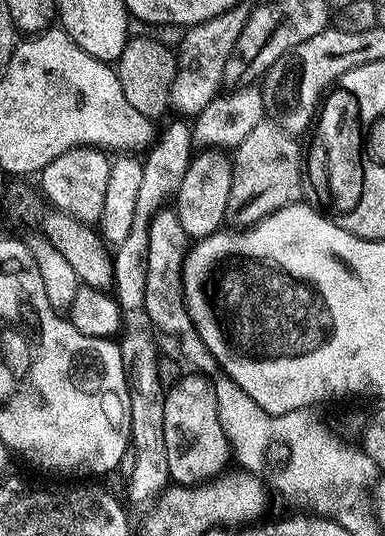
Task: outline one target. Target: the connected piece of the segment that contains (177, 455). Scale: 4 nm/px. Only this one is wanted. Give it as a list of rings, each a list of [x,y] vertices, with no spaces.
[[[183,375],[166,392],[164,402],[164,439],[168,450],[168,470],[171,481],[178,486],[197,486],[203,483],[202,468],[218,472],[232,460],[230,442],[218,417],[214,390],[209,379]]]

